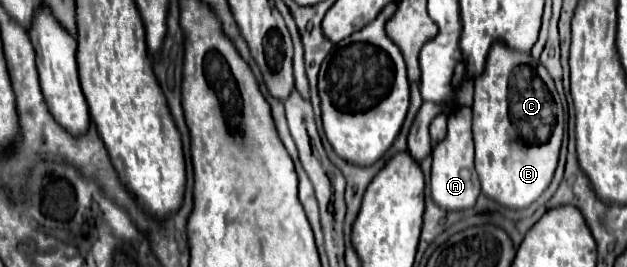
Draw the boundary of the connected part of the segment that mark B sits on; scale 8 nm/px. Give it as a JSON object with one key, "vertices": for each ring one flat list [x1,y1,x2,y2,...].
{"vertices":[[502,43,492,45,488,53,488,63,484,73,476,79,474,85,474,101,472,105,472,133,476,145,476,173,482,185,482,195,496,201,506,209,526,209,530,207,550,185,558,153,562,145,562,125,558,125,558,135,544,145,526,145,508,117,508,83,512,71,518,65,528,65,530,55,510,53]]}

